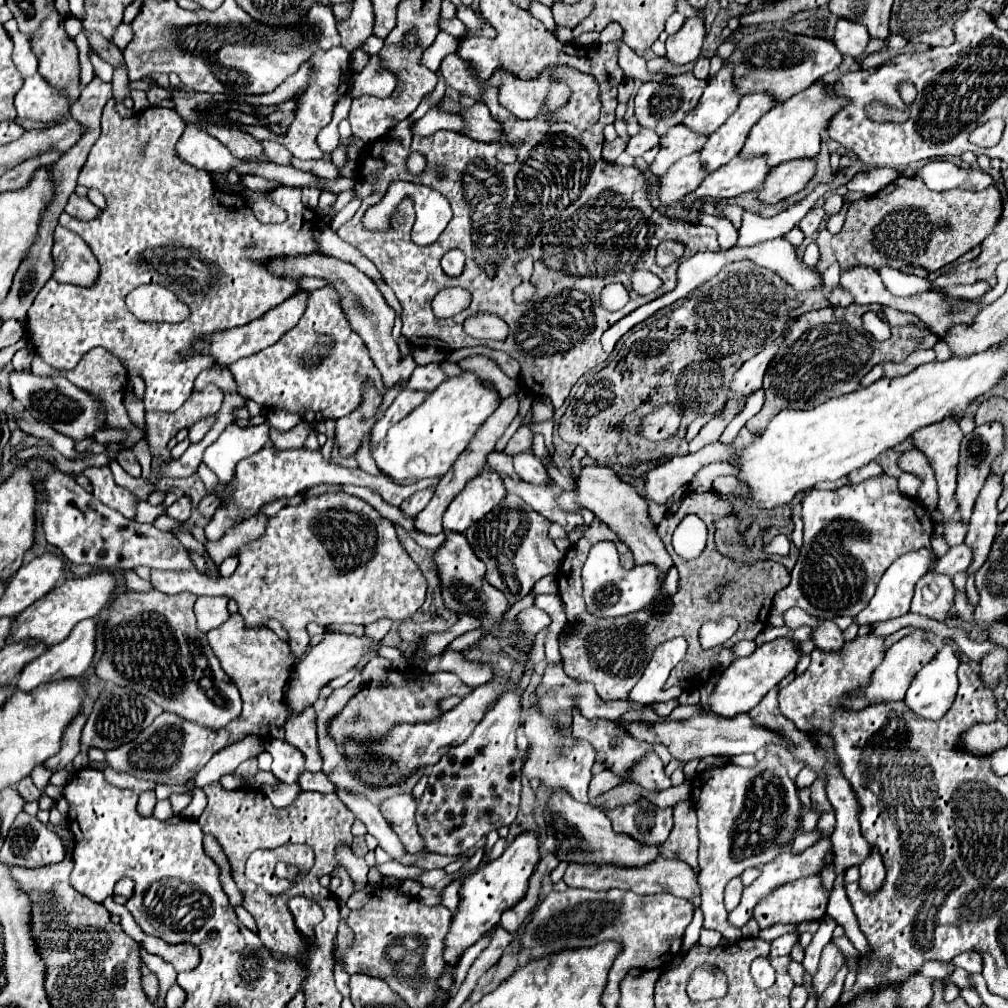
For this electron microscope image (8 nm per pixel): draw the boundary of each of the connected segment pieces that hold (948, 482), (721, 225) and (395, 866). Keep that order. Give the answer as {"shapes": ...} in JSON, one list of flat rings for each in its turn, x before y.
{"shapes":[[[945,418,935,426,927,426,913,438,915,448,929,458,935,470,939,484,937,512,941,512,945,518,951,518,957,512,953,494,955,494,955,476,961,440,963,432,955,422,955,418]],[[699,212,699,218,697,218,699,224,703,226,711,226,717,230,719,234,719,244,723,250,729,250,731,246,737,244,737,238,739,238,739,232,735,230,735,226,727,220,727,218,721,218,721,216,711,216,711,214,703,214]],[[388,861,382,865,375,865,379,872,385,876,392,876,396,878,409,877,419,878,425,874,423,868,417,868,417,866,404,866,397,861]]]}

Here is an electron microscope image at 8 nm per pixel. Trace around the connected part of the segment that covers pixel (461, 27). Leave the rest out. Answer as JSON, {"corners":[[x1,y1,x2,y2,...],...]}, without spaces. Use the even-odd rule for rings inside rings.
{"corners":[[453,18,453,20,439,20,439,28,445,30,445,32,449,32,449,34,455,36,455,38,461,38,461,36,467,34,467,26,465,26,459,18]]}

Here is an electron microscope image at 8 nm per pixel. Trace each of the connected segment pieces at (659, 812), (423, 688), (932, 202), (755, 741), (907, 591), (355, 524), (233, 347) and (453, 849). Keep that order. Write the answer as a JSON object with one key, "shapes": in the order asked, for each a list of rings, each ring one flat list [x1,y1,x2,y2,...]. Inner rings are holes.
{"shapes":[[[639,798,613,810,619,810,609,814,615,832,631,834,641,842,665,842,671,834,673,808,659,808,651,800]],[[389,672,389,678,377,682,377,684,365,684,329,722,329,736,337,742,337,746,345,746,345,740,361,740,359,732,369,732,369,738,383,738,391,728,397,724,425,724,437,720,443,710,439,708,439,702,449,696,467,696,471,692,469,686,465,686,455,674,451,672,437,672,419,680,411,680,403,676,401,672]],[[899,176,875,196,851,202,845,220,847,226,843,226,839,234,831,234,829,230,819,232,817,244,821,258,815,268,825,272,833,264,839,264,843,270,855,266,867,266,873,270,883,266,893,266,897,270,905,266,921,266,933,272,979,246,993,232,1001,212,1003,200,995,184,979,192,933,192,917,178]],[[707,714,681,720,681,722,657,722,657,724,639,724,639,722,623,722,625,726,631,726,631,734,635,738,643,738,649,744,663,742,669,752,681,760,681,766,671,775,672,786,678,786,684,782,683,768,685,762,691,758,705,758,705,756,735,756,735,754,745,754,745,752,757,752,763,748,767,742,777,742,783,744,771,734,769,730,763,730,761,726,755,726,747,714,737,714,735,718,711,718]],[[921,548,921,550,915,550,915,552,909,552,909,554,903,554,899,556,889,568,887,572,883,574,879,586,877,586,877,592,875,596,871,598,869,606,865,610,859,612,859,616,855,616,855,622,857,624,875,624,879,620,889,620,889,618,897,618,897,616,903,616,909,612,909,604,913,600,913,588,915,584,919,582,919,578,923,578,927,574,927,570,931,568,931,564,937,560,933,548]],[[345,492,305,498,299,506,287,506,279,514,269,518,263,538,259,538,251,546,239,548,239,566,235,574,229,578,181,580,181,574,173,570,151,570,151,584,155,590,165,594,191,592,197,596,205,594,235,598,239,604,239,614,251,628,259,628,267,620,279,620,289,634,287,644,291,648,291,656,295,662,305,654,309,640,305,626,309,622,317,622,321,626,347,623,365,626,383,616,391,620,403,620,421,608,427,590,427,582,419,566,409,558,409,554,397,538,393,522,383,518,365,500],[357,588,367,588,363,590,361,598,357,594]],[[301,290,299,294,287,298,285,302,281,302,279,306,271,308,267,314,263,314,263,318,257,318,255,322,235,328,235,330,225,330,223,334,215,334,215,338,211,338,211,354,215,354,215,358,219,358,221,366,229,366,231,362,243,358,243,356,251,356,257,354,263,348,273,346,277,340,281,340,281,336,285,336,303,316,305,308,307,308,307,300,309,300,309,292]],[[505,692,483,716,483,720,477,724,473,734,459,746,453,746,435,766,433,774,429,774,429,784,419,800,417,806,417,826,427,842,429,852,457,856,467,850,471,850,483,836,487,836,491,830,497,830,501,826,509,826,519,810,519,794,521,794,521,770,523,770,523,758,519,756,515,736,521,728,521,714,523,714,523,702,519,692]]]}

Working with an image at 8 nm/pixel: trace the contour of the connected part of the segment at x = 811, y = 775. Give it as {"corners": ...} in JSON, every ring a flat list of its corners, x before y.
{"corners":[[803,768,796,778,796,784,799,789,810,786,817,778,815,772,810,768]]}

